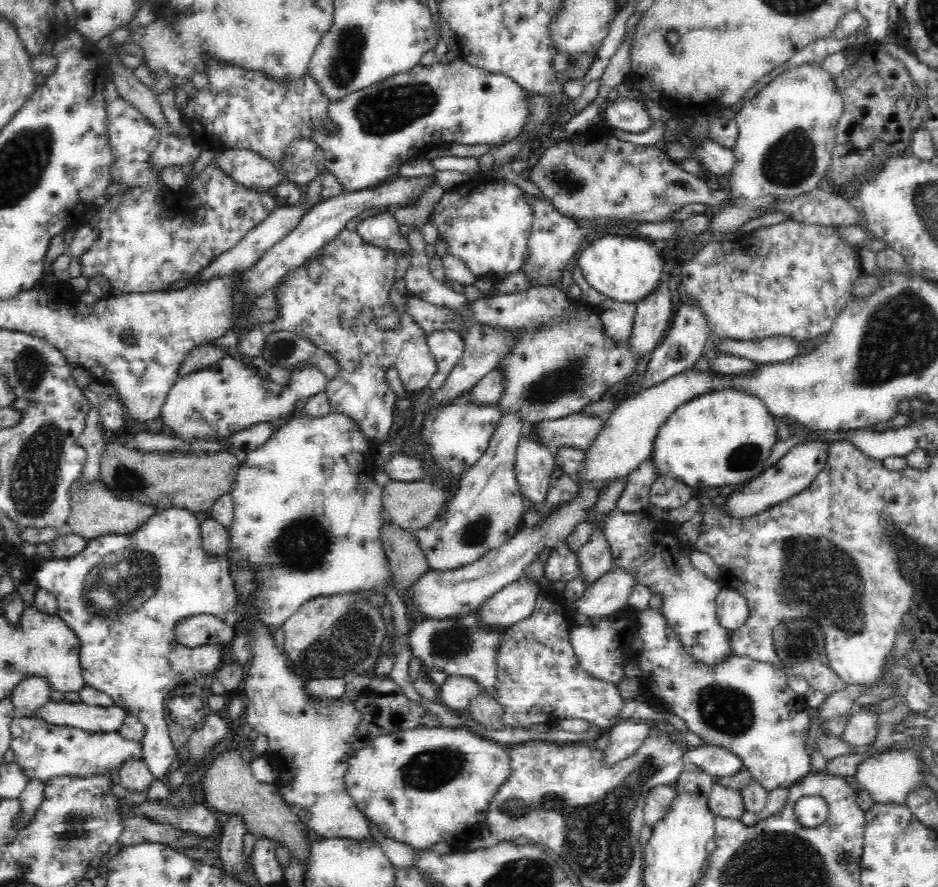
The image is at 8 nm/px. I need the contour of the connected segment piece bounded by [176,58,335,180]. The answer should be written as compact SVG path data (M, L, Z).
M218 59L205 60L208 84L188 96L182 105L176 104L182 120L192 138L202 149L244 149L266 158L280 171L280 180L287 178L283 169L285 150L295 140L311 138L312 130L324 126L334 130L335 124L327 122L331 103L315 80L306 75L286 83L268 79L261 72L247 71L233 64L220 63Z

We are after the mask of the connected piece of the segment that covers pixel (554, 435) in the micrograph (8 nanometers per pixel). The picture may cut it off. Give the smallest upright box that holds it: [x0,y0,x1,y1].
[537,413,606,453]

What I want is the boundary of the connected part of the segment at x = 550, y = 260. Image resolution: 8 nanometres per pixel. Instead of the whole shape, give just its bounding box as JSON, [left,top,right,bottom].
[520,192,585,290]

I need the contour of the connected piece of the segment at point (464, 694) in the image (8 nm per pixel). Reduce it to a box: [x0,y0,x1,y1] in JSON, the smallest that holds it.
[438,676,487,711]

